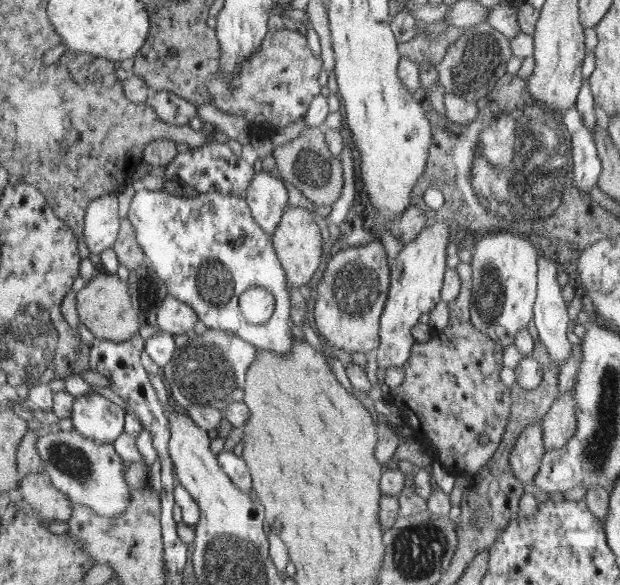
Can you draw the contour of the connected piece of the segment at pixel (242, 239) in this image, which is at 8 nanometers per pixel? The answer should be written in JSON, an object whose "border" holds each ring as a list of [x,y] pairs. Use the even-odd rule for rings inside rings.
{"border":[[[147,188],[136,190],[130,203],[127,219],[134,225],[135,237],[150,266],[165,283],[168,294],[190,304],[199,315],[199,321],[211,330],[231,331],[243,335],[255,348],[281,355],[291,351],[294,336],[291,334],[290,287],[286,282],[281,260],[278,258],[272,237],[254,218],[246,198],[223,195],[216,191],[189,192],[181,197],[164,190]],[[261,287],[274,295],[275,311],[265,323],[247,321],[239,311],[240,295],[249,288]]]}

